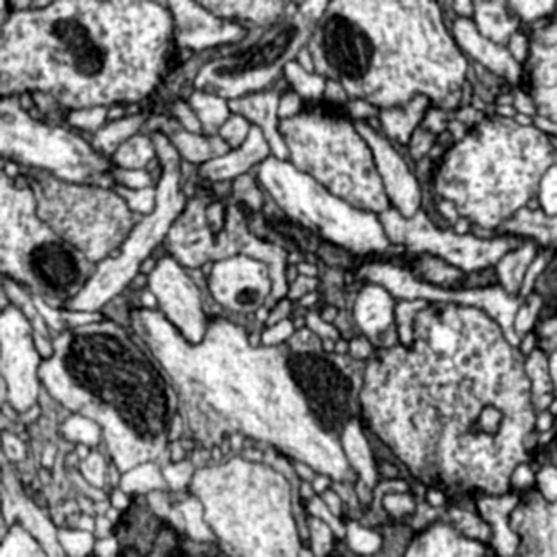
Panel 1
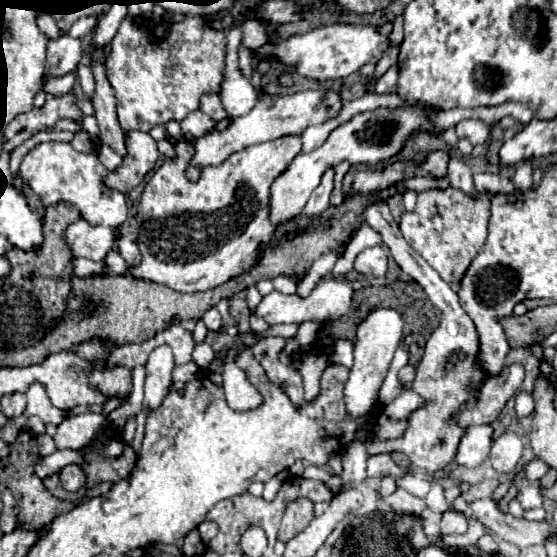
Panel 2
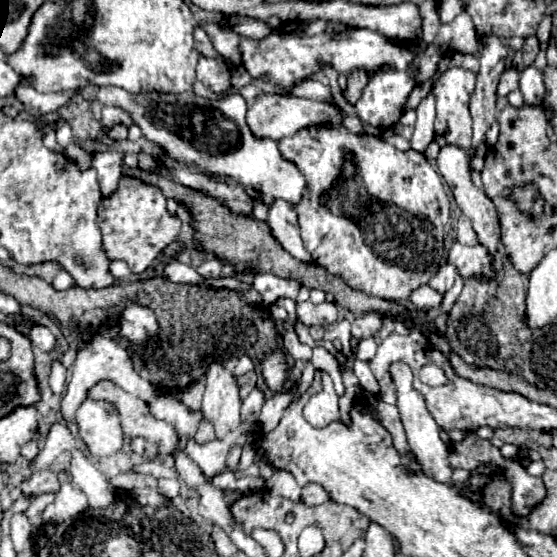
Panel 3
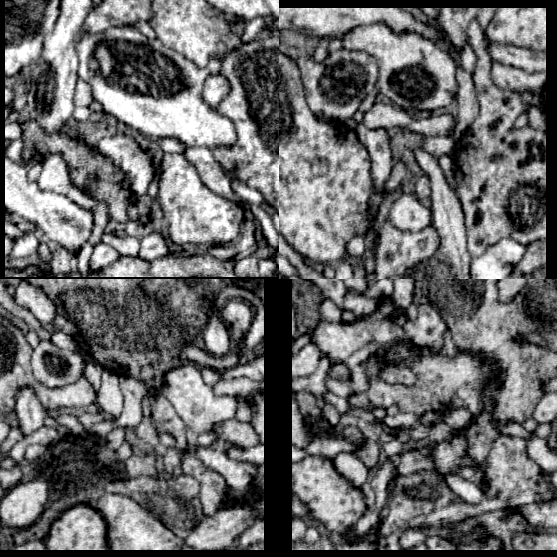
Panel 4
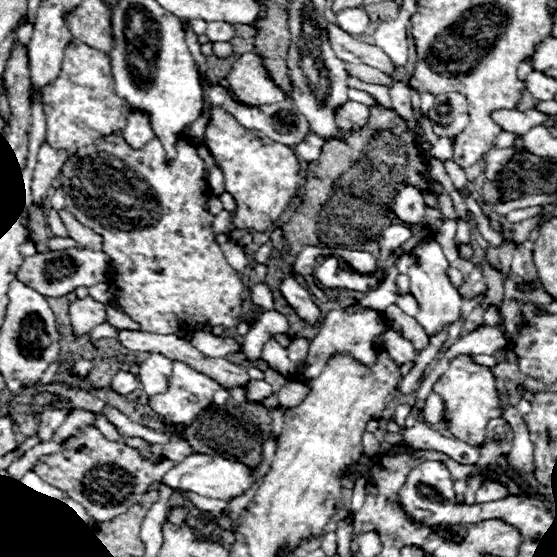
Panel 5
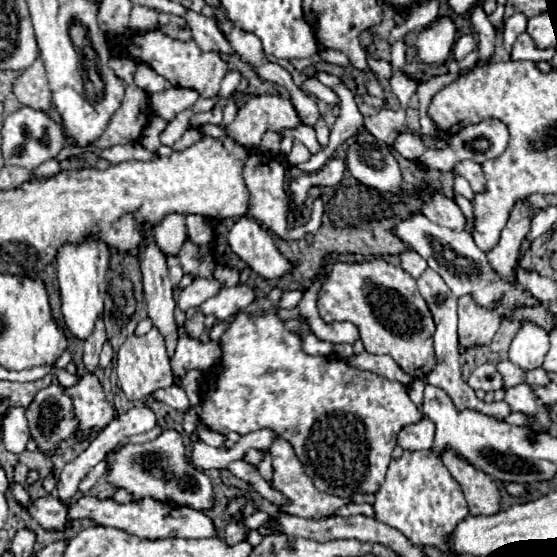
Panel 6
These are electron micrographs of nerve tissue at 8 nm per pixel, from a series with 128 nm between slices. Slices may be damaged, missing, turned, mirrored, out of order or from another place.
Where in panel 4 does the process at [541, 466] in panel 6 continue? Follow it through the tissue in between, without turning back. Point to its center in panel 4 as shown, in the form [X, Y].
[147, 87]

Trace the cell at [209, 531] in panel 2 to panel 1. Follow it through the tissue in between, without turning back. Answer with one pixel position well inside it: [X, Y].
[358, 451]

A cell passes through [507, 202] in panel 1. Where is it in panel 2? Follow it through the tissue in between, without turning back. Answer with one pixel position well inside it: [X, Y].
[55, 172]

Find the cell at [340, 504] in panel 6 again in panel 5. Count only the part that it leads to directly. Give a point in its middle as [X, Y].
[89, 239]

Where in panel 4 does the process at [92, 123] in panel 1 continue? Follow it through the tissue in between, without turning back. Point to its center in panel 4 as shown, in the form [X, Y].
[84, 92]

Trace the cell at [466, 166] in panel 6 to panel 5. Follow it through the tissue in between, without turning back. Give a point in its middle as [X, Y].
[400, 95]

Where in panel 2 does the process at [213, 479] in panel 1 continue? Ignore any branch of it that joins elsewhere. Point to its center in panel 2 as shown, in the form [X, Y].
[298, 514]

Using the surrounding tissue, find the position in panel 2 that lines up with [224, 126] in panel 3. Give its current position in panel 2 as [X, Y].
[373, 124]

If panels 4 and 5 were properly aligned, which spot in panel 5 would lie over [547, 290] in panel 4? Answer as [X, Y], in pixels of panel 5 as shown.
[196, 521]

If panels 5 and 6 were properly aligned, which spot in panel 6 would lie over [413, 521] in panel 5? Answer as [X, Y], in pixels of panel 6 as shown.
[66, 96]

